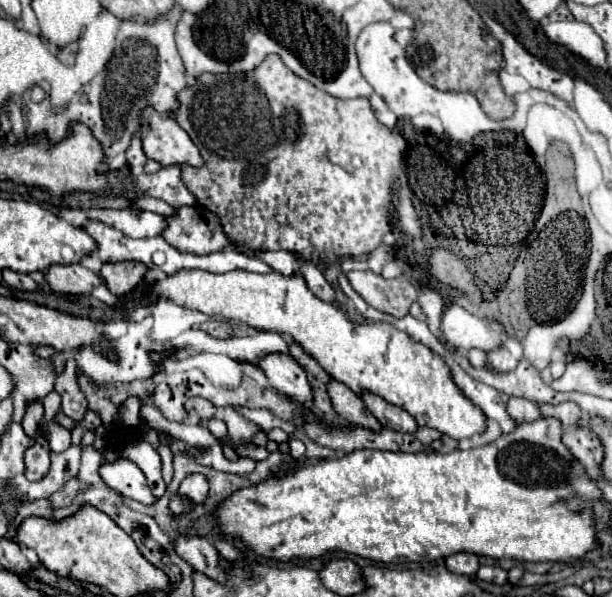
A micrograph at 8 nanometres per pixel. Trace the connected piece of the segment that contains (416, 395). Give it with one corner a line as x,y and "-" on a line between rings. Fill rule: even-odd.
199,268
177,270
175,274
169,274
163,280
153,282
151,290
159,298
167,298
179,306
195,308
207,316
245,322
247,326
253,326
255,330
277,332
281,336
291,338
293,342
297,342
303,348
305,354
309,354
313,360
317,360
317,364
331,378
341,380
355,394
375,392
383,400
387,400
389,404
405,408
415,420
419,420
419,426
437,428
443,434
451,436
453,440
465,440
465,438
471,438
473,434
485,430
483,410
477,404
473,404
463,394
463,390
455,384
451,368
443,356
439,356
437,352
433,352
425,344
413,340
407,332
395,328
393,324
387,324
381,320
359,318
357,314
343,310
337,302
325,302
325,300
317,298
309,290
303,274
299,274
299,272
285,276
285,274
275,272
275,270
269,274
257,274
257,272
247,272
247,270
231,270
225,274
213,274
207,270
199,270

